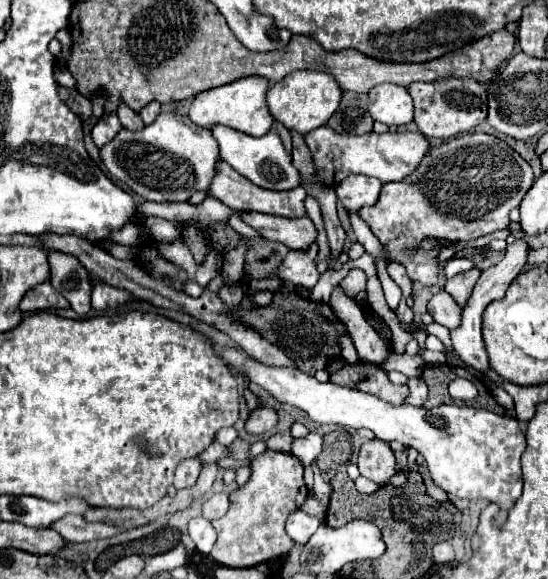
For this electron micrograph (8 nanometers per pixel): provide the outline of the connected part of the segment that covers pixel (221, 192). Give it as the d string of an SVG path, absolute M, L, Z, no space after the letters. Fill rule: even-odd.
M223 160L217 164L217 174L215 174L215 180L209 188L209 196L215 196L219 198L225 206L229 206L231 210L235 212L241 212L241 210L253 210L253 212L261 212L261 214L273 214L273 216L283 216L283 218L301 218L305 216L305 188L303 186L297 186L293 190L287 190L287 192L275 192L275 190L265 190L265 188L259 188L257 184L253 184L251 180L247 180L245 176L241 176L239 172L235 172L229 164L225 166Z

